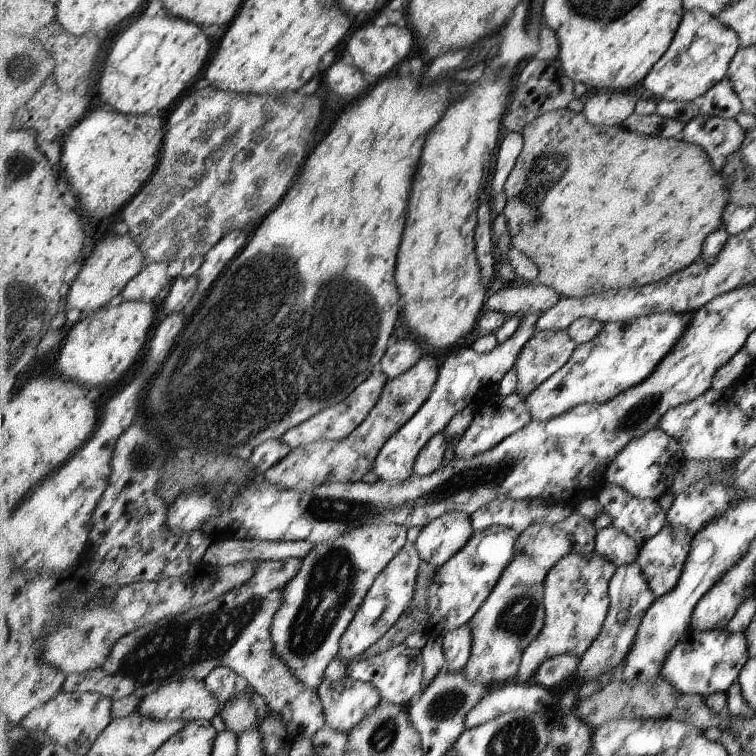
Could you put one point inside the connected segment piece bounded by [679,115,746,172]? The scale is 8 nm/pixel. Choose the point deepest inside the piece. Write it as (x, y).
(721, 137)

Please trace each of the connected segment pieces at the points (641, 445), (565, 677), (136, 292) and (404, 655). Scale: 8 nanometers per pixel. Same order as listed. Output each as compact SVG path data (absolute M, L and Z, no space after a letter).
M660 428L650 429L644 436L632 439L627 448L615 456L615 460L606 467L603 479L606 485L620 486L636 498L659 502L672 487L674 477L685 459L680 442Z
M563 654L544 661L535 674L534 683L547 689L557 690L557 686L569 682L574 677L579 666L579 658Z
M157 260L148 266L124 290L126 301L152 302L160 296L160 292L172 284L170 276L170 261Z
M402 643L367 659L355 658L348 664L346 676L353 681L372 683L382 700L405 708L424 689L423 666L423 651Z

